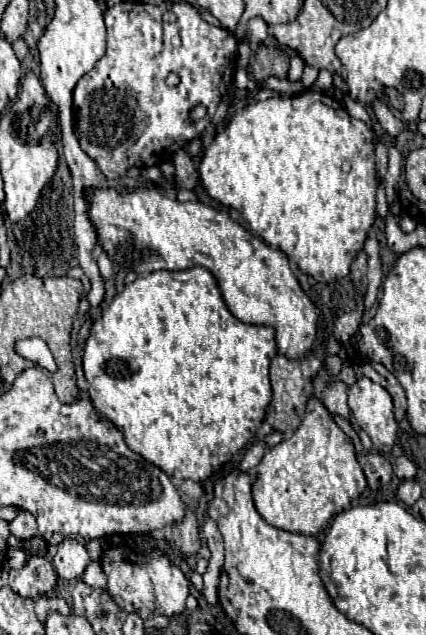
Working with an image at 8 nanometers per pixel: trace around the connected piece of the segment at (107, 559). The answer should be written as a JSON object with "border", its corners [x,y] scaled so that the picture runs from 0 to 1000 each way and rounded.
{"border":[[[258,861],[235,877],[235,893],[249,906],[249,931],[263,937],[272,953],[296,965],[319,965],[333,975],[362,969],[408,972],[437,959],[437,940],[446,937],[446,915],[413,893],[385,868],[357,865],[333,874],[310,868],[305,861]]]}

